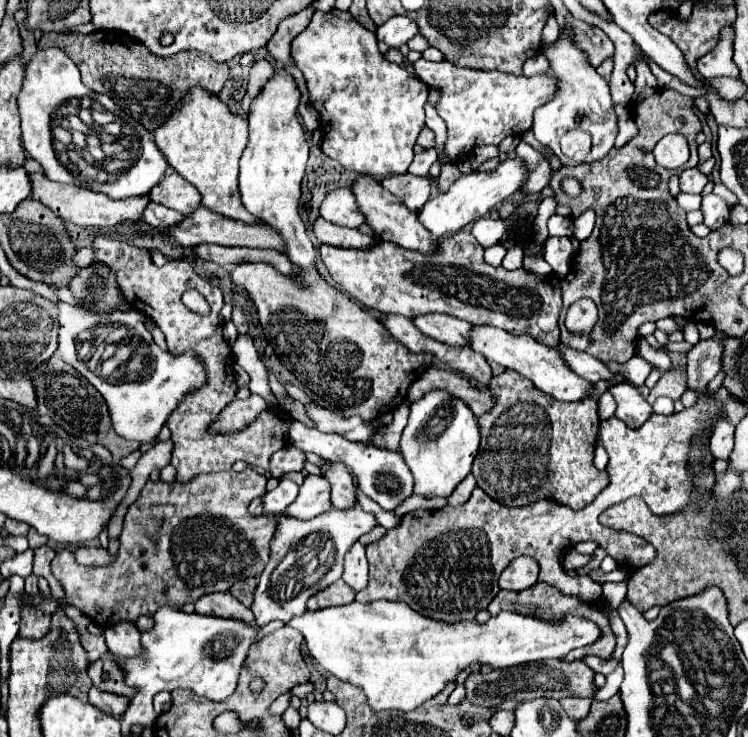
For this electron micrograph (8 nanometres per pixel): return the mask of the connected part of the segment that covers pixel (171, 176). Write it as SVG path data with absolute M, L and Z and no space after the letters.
M173 169L167 171L165 179L157 187L153 187L149 195L153 201L157 201L169 209L175 209L183 215L193 213L193 209L197 209L201 205L199 191L191 183L181 179L181 175L175 173Z

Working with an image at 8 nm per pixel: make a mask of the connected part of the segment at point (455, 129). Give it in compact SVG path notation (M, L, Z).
M419 59L413 63L415 75L441 91L441 99L437 103L437 113L447 123L447 143L445 153L449 157L461 159L479 145L499 145L507 135L521 135L531 129L533 113L537 107L545 105L553 99L557 91L557 77L551 73L531 75L531 77L515 77L499 71L473 71L459 69L449 61L433 63Z

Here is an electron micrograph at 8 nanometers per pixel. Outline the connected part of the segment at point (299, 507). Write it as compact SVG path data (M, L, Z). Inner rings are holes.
M307 475L297 495L297 501L293 501L287 507L287 515L297 517L297 519L311 519L329 509L331 509L329 481L315 475Z

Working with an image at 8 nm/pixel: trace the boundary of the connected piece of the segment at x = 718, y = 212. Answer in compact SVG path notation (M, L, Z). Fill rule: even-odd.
M713 193L703 195L701 211L705 215L705 225L709 225L709 227L717 227L717 225L721 225L721 223L725 223L729 219L727 203L721 197L713 195Z

